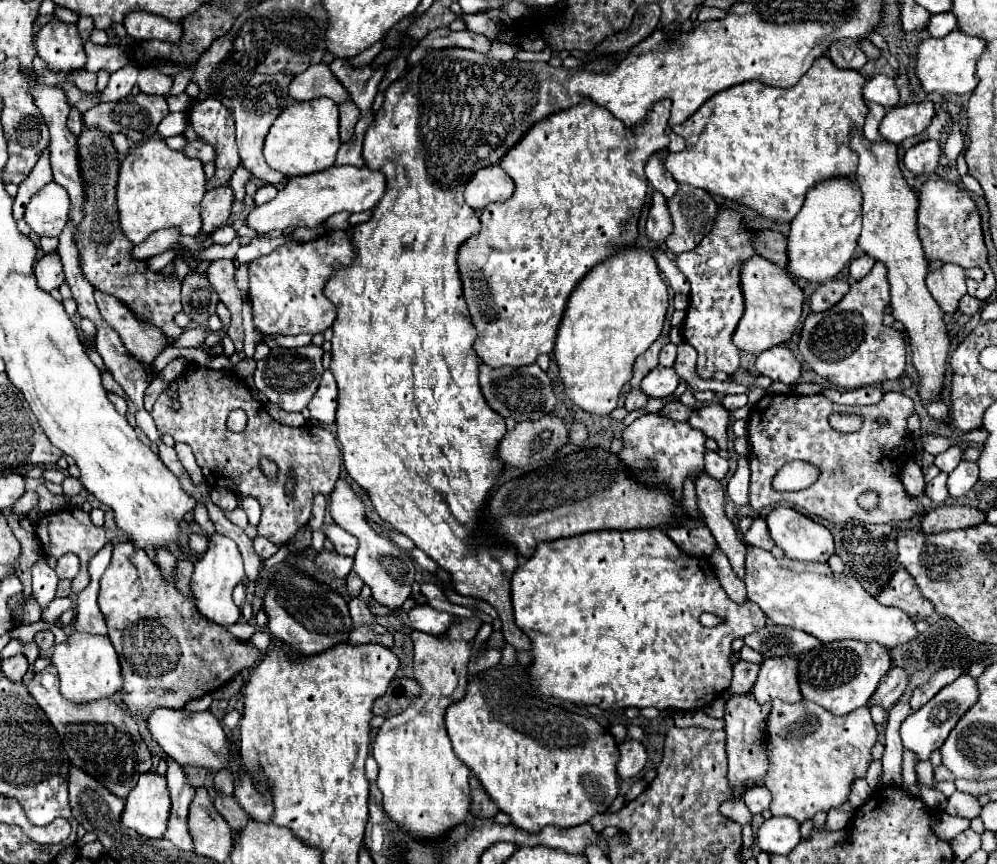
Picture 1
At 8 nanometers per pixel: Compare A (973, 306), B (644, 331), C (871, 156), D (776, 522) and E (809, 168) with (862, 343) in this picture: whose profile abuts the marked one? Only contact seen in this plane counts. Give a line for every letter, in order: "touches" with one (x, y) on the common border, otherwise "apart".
A: apart
B: apart
C: touches (887, 279)
D: apart
E: apart

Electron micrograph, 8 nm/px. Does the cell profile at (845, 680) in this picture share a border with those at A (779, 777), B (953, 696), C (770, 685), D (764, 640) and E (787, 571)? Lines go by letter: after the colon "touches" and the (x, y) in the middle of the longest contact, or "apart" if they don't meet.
A: touches (831, 712)
B: apart
C: touches (798, 679)
D: touches (808, 650)
E: touches (857, 640)

